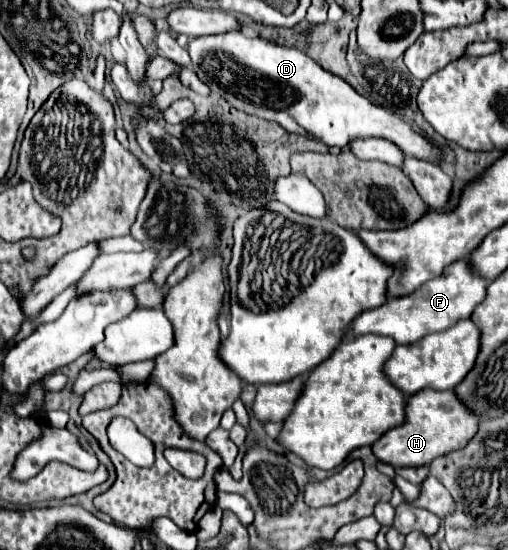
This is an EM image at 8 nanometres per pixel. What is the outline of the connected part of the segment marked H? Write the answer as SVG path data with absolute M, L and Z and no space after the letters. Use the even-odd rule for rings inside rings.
M423 389L407 399L405 423L389 429L375 445L373 453L379 461L385 461L393 467L421 467L429 465L435 457L443 457L463 445L479 431L479 417L467 413L455 391L435 391Z

